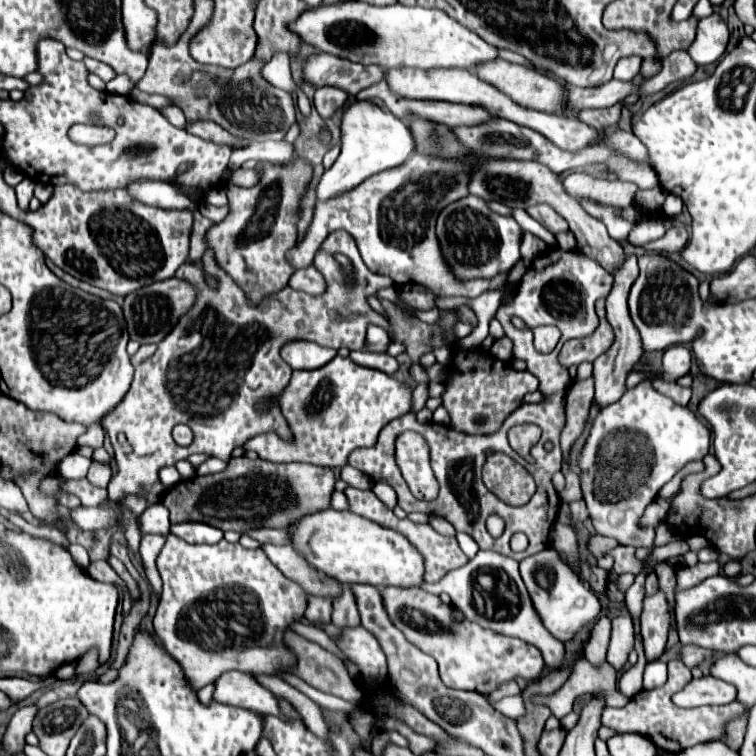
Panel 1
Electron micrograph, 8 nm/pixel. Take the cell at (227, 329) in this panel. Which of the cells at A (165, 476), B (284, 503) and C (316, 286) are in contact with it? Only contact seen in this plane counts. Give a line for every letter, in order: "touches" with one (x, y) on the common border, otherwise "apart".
A: touches (159, 477)
B: touches (161, 494)
C: touches (309, 292)

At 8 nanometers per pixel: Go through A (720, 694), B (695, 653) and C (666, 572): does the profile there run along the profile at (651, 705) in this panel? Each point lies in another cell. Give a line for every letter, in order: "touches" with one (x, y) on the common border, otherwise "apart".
A: touches (697, 706)
B: touches (684, 663)
C: apart

